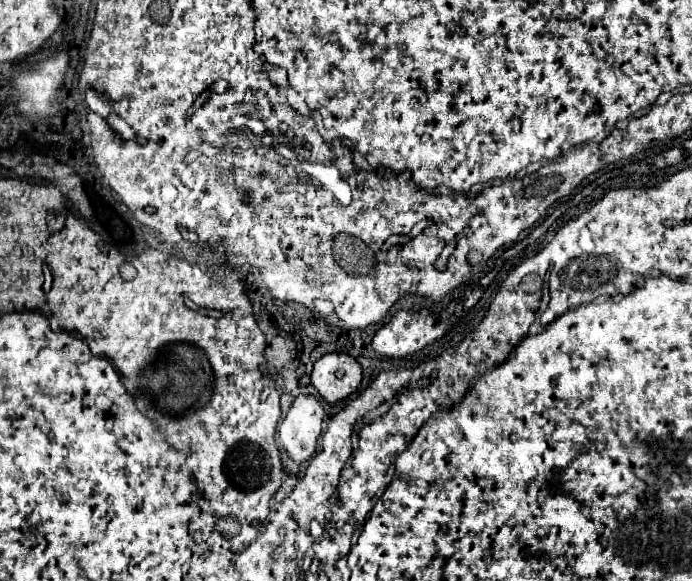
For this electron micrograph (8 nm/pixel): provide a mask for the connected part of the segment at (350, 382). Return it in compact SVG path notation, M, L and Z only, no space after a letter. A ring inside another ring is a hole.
M326 353L314 363L312 385L328 403L352 395L362 381L362 367L348 353Z

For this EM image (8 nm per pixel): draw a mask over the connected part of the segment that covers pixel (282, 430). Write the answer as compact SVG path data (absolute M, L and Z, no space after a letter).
M300 395L290 405L290 411L278 425L278 437L296 463L304 463L314 455L322 421L324 407L316 397Z

